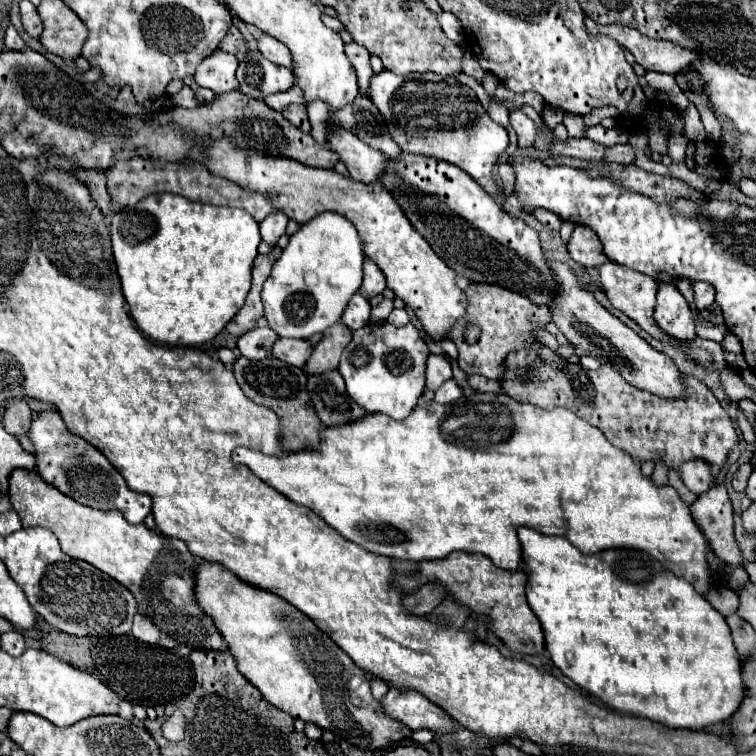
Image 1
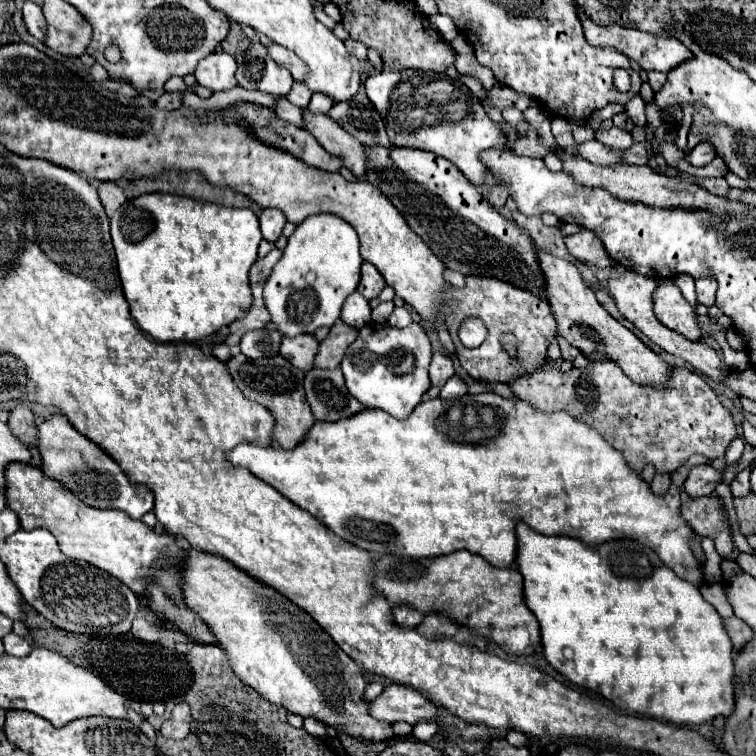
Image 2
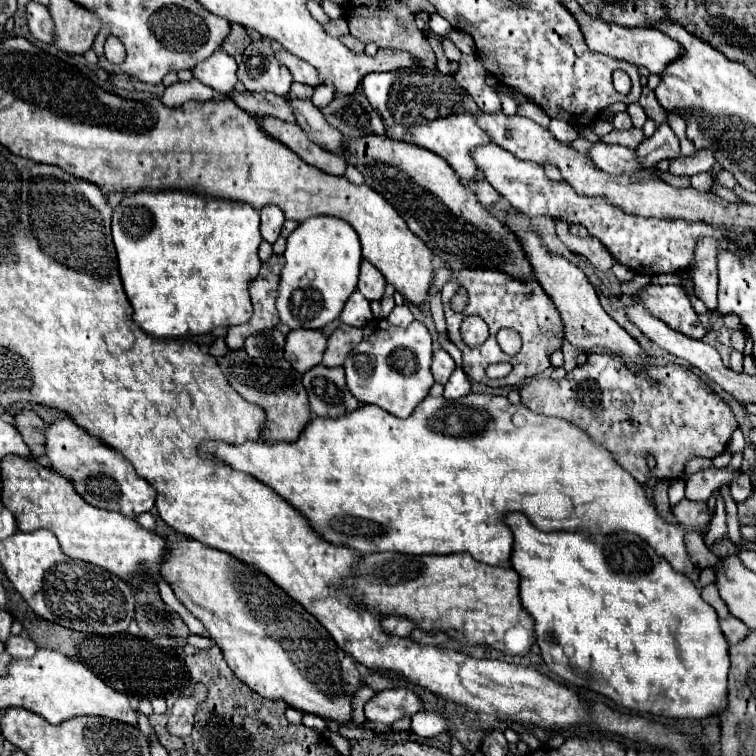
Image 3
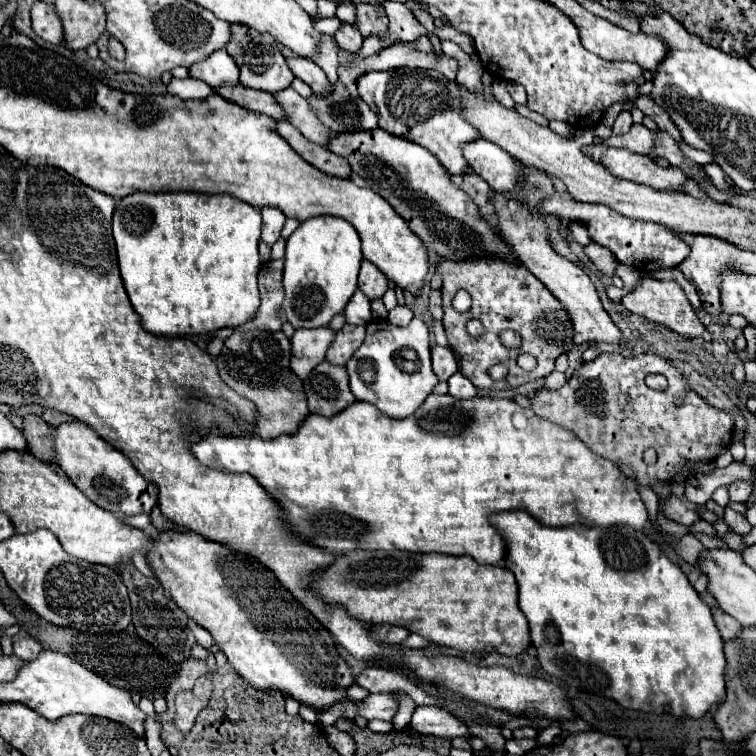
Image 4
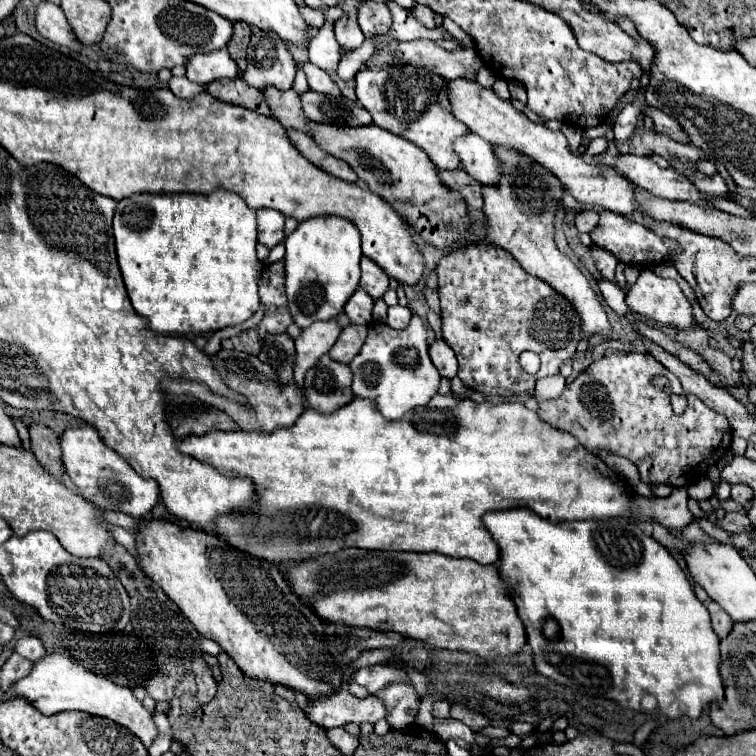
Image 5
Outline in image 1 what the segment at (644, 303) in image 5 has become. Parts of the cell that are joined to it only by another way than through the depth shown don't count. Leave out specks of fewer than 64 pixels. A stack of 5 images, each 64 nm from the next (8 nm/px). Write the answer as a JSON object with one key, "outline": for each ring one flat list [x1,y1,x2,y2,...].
{"outline":[[660,282,658,302,654,310,654,320,660,324,664,332,674,336,676,340,694,340,694,318,686,298,678,292,678,288,670,282]]}

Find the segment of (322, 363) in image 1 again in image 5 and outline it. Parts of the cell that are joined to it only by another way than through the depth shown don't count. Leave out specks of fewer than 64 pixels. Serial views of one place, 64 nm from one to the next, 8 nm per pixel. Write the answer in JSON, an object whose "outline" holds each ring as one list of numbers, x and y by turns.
{"outline":[[350,324,338,336,336,344,330,350,330,356,334,360,342,362,342,364,350,364,352,358,360,352,366,336,368,336,368,326,354,326,354,324]]}

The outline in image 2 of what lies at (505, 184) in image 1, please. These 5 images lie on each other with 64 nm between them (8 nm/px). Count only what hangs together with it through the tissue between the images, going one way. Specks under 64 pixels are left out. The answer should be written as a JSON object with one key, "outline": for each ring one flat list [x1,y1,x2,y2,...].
{"outline":[[490,186,490,188,484,188,484,198,494,206,494,208,500,208,506,204,508,200,508,190,506,186]]}

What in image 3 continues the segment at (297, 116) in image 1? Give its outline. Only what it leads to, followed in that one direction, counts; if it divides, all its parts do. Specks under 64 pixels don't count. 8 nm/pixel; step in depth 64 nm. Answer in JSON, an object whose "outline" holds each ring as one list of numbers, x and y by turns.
{"outline":[[232,90,230,98,252,116,272,116,272,118,280,118,284,122,294,122,294,116,292,116,292,110,288,108,288,102,282,96,276,96,272,92]]}

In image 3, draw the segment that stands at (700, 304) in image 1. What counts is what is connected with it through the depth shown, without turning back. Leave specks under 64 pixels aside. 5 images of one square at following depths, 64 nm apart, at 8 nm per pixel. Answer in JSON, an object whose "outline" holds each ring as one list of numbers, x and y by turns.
{"outline":[[702,238,696,244,696,256,690,268,686,268,688,278,694,284,696,296,706,304,708,310,716,310,718,308,718,300,716,300,716,292,718,292,718,266,716,266,716,258,722,250,728,252,736,252,736,246,728,240,712,240,712,238]]}

